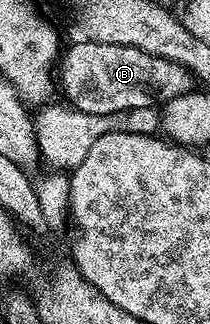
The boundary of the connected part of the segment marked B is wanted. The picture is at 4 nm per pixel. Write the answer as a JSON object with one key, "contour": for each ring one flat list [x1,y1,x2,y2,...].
{"contour":[[115,43,72,44,59,61,60,90,62,87,72,108,91,115,108,115,131,108,164,107,171,99,194,92,193,83,194,73,187,71,187,67,148,54,139,47]]}

